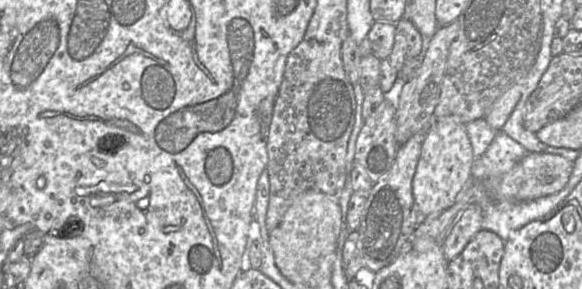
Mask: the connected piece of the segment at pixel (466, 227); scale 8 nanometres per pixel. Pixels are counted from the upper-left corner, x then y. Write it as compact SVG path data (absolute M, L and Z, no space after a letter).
M477 203L470 204L459 216L445 237L442 248L447 261L457 257L483 226L483 211Z

